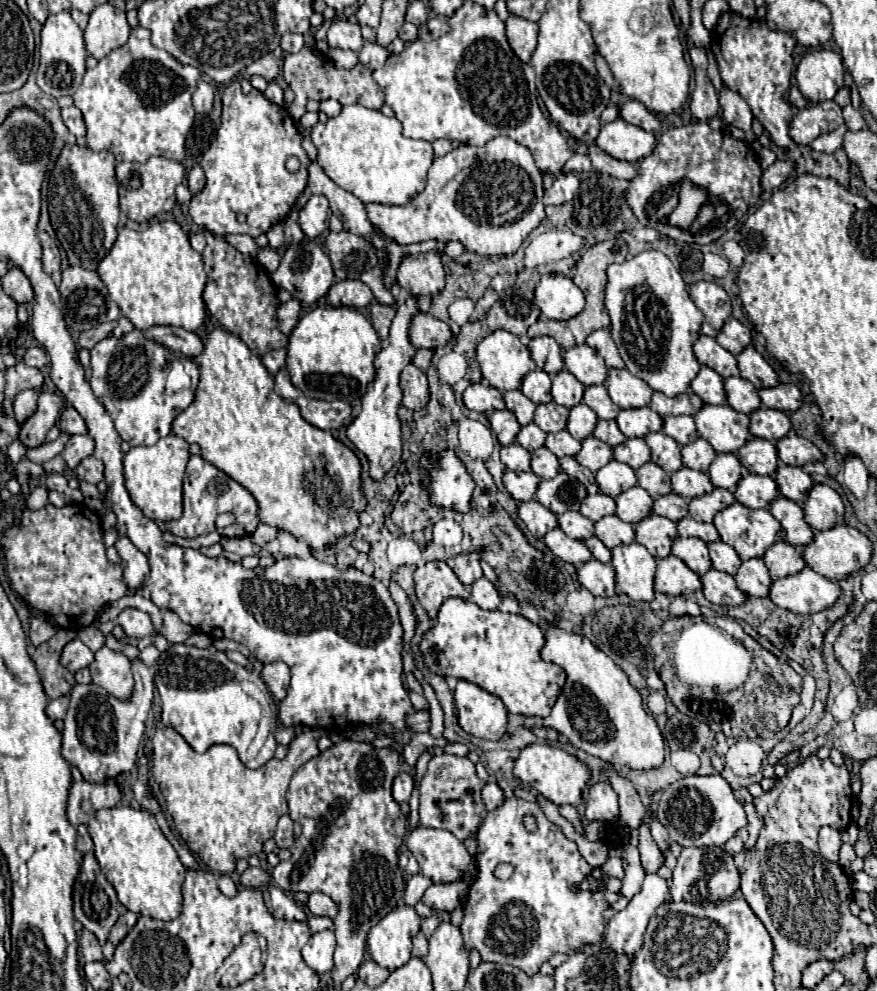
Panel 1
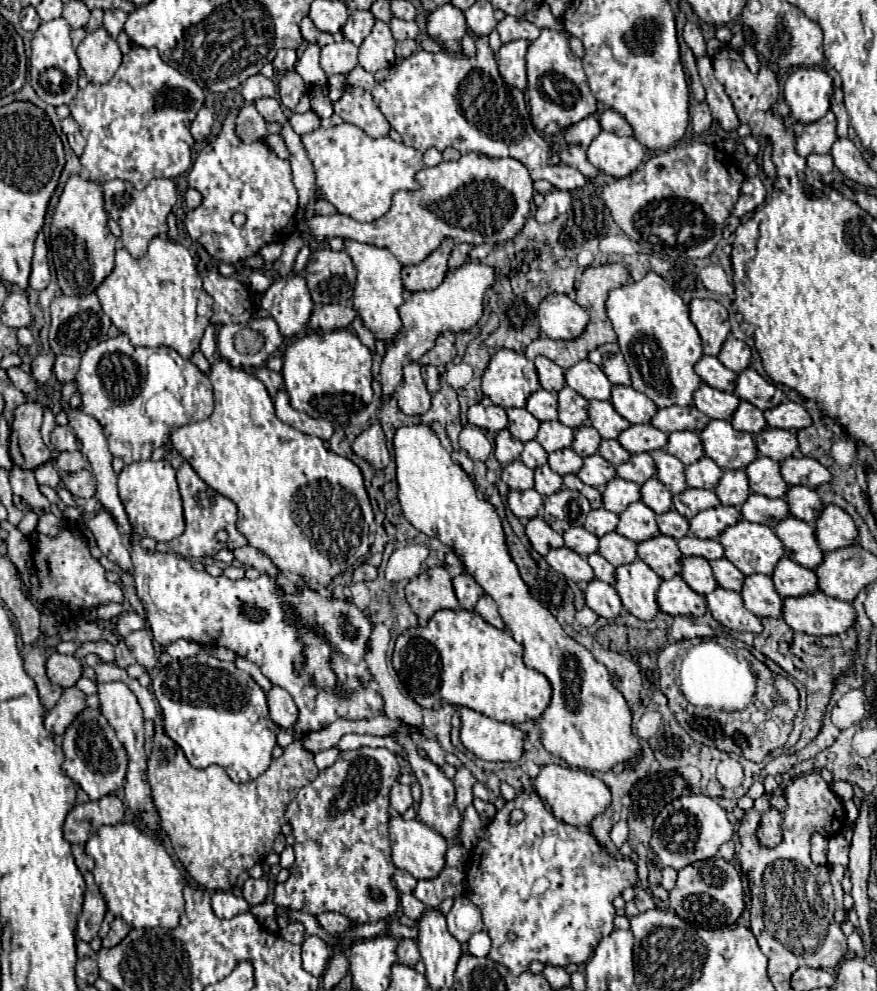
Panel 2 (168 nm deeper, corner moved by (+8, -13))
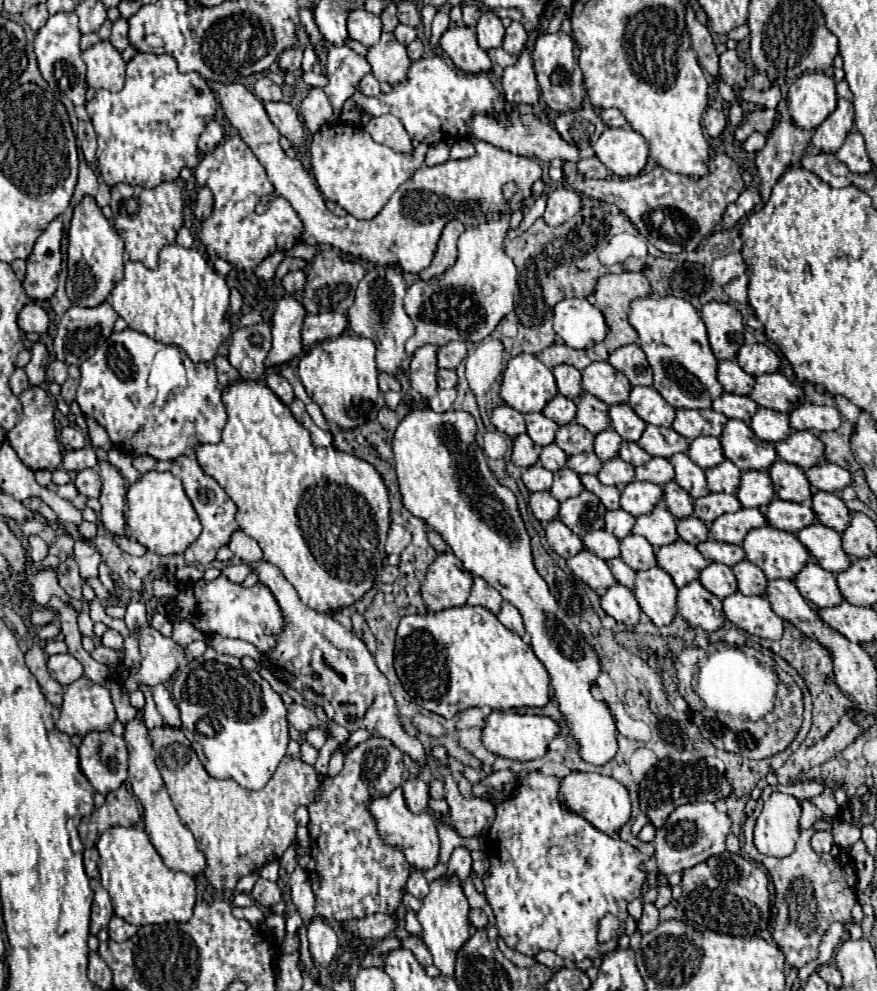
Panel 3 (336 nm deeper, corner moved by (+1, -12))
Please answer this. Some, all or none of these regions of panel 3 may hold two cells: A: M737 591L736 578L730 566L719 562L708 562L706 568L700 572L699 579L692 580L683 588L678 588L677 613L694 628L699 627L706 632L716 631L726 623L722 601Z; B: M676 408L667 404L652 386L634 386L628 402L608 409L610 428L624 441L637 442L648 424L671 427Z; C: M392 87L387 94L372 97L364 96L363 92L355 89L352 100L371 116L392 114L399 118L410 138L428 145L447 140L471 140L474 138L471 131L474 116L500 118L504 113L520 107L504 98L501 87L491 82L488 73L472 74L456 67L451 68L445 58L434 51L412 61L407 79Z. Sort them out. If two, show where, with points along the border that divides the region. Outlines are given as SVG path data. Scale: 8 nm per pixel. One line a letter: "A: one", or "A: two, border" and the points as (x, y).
A: two, border (698, 579), (708, 591), (721, 601)
B: two, border (625, 403), (636, 413), (647, 424)
C: one

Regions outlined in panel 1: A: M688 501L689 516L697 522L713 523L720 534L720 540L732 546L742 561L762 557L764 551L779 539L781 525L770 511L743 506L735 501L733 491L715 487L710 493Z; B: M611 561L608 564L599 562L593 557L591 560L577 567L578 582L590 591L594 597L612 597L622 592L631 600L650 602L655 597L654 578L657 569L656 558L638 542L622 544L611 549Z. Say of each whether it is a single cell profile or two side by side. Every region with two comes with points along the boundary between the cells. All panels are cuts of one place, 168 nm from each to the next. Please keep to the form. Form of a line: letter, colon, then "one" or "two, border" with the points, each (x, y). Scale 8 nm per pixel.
A: two, border (735, 501), (720, 509), (713, 516), (713, 522)
B: two, border (609, 562), (614, 573), (615, 588), (618, 591)

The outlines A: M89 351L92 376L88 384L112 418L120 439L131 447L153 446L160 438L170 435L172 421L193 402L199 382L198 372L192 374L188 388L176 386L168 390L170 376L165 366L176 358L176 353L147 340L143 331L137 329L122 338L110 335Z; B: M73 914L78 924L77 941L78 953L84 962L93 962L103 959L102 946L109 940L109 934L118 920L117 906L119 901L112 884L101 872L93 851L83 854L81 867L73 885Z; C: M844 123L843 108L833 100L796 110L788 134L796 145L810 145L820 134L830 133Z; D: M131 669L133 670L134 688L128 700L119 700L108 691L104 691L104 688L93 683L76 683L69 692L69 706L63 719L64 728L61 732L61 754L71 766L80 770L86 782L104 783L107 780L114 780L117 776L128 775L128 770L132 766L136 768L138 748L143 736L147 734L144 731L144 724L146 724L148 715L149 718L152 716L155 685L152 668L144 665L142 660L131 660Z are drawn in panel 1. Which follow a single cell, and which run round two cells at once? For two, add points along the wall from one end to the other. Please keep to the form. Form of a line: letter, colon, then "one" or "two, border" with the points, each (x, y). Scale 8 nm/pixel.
A: one
B: two, border (78, 926), (85, 927), (90, 931), (101, 946)
C: one
D: one

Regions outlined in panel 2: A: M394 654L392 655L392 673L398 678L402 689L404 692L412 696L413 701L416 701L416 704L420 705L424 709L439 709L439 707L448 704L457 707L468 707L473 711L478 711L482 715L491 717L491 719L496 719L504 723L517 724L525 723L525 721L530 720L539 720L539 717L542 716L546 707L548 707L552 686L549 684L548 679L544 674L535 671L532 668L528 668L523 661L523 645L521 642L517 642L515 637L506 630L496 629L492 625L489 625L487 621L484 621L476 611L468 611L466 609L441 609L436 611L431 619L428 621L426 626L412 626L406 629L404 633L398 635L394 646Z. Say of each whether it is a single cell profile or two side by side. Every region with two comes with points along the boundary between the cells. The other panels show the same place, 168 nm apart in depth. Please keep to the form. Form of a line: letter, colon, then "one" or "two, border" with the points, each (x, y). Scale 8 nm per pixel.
A: one

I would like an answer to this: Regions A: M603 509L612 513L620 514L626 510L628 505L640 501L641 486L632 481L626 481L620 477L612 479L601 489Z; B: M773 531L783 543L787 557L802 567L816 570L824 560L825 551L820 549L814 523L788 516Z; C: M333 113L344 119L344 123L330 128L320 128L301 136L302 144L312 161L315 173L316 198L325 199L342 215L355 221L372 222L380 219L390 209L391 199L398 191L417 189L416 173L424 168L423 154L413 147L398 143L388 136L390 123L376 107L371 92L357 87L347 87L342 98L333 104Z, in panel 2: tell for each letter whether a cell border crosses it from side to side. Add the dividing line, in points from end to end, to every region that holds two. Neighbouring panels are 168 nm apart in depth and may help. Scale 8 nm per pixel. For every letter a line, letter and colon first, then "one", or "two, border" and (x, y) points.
A: one
B: one
C: two, border (344, 122), (354, 124), (373, 138), (387, 136)

